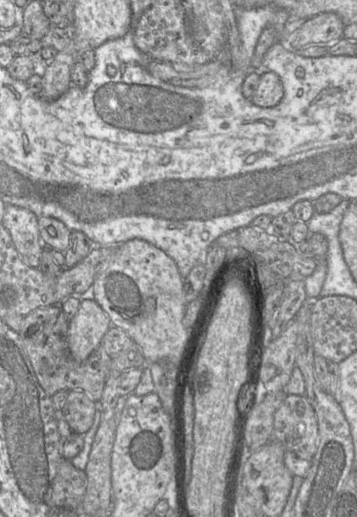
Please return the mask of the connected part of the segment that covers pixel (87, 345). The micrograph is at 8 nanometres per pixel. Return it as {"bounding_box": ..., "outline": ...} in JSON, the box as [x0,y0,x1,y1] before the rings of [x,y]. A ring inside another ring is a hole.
{"bounding_box":[67,300,111,362],"outline":[[[81,300],[76,315],[69,321],[67,333],[72,358],[77,362],[85,361],[102,344],[111,326],[109,316],[95,300]]]}

